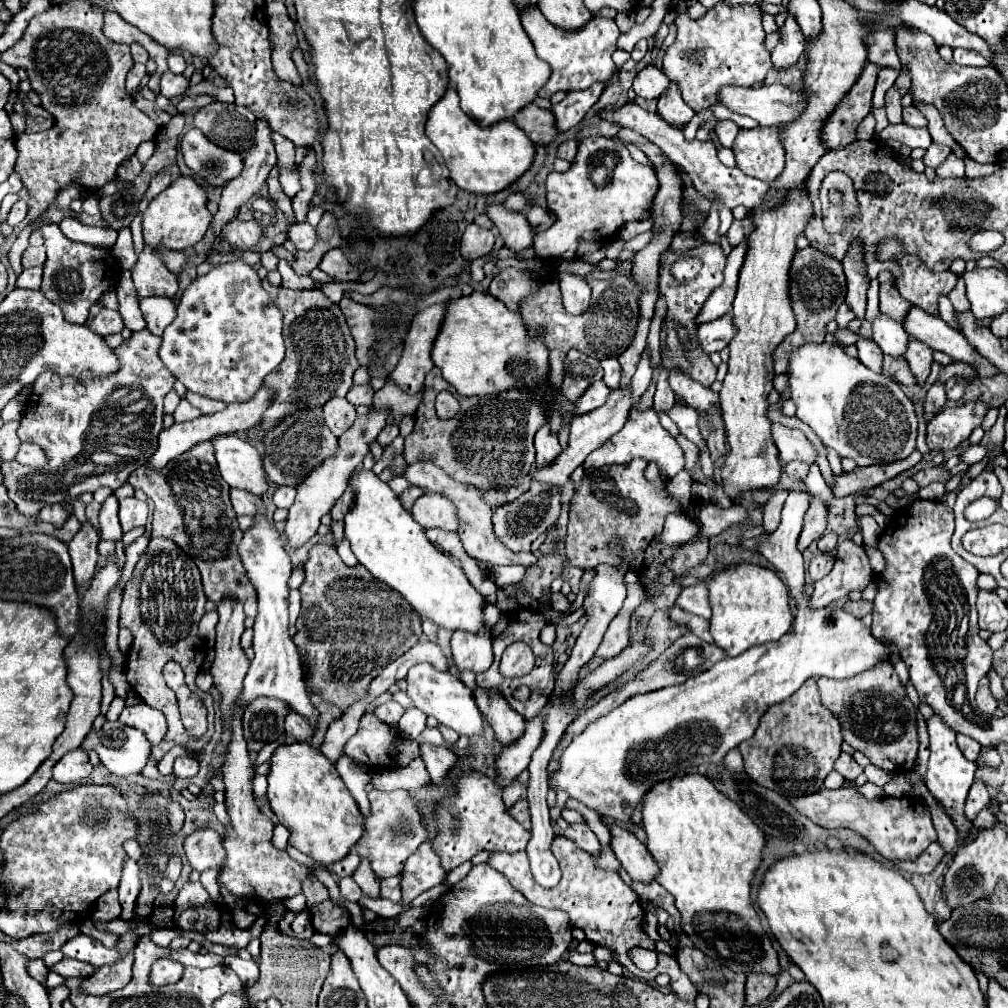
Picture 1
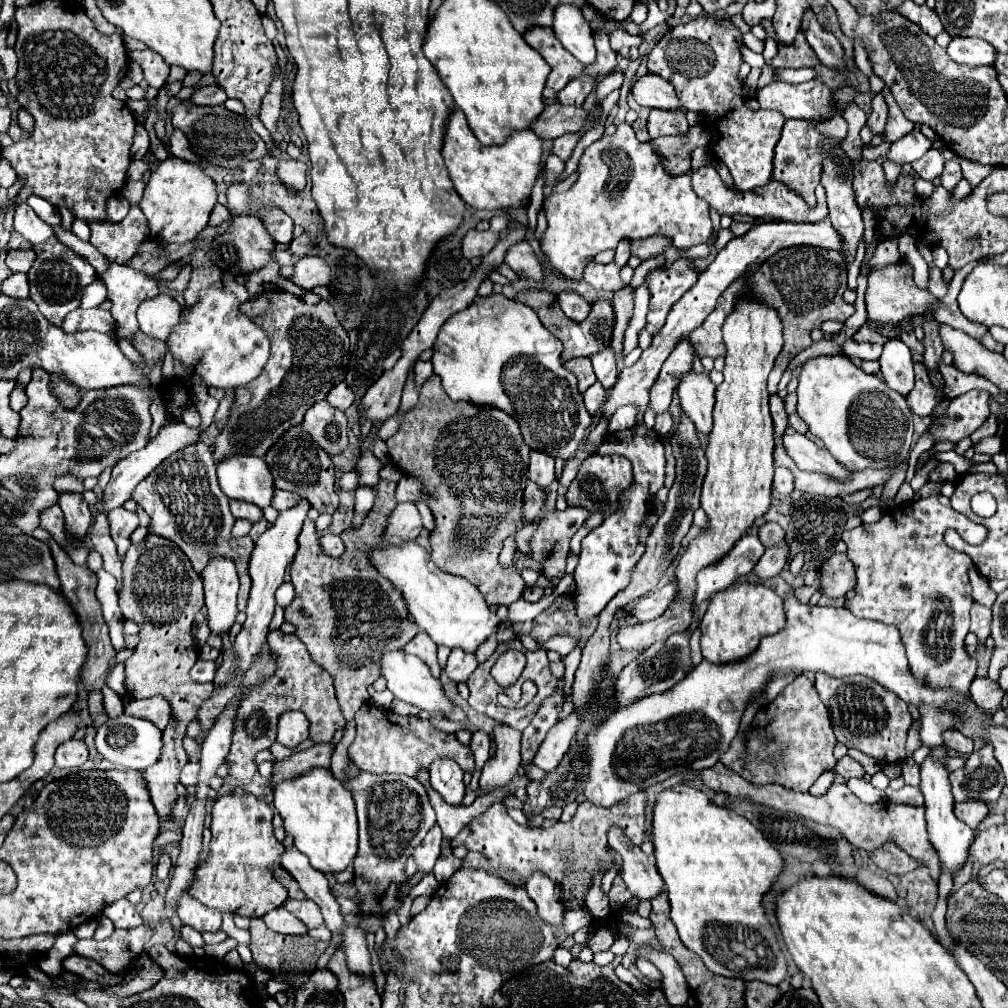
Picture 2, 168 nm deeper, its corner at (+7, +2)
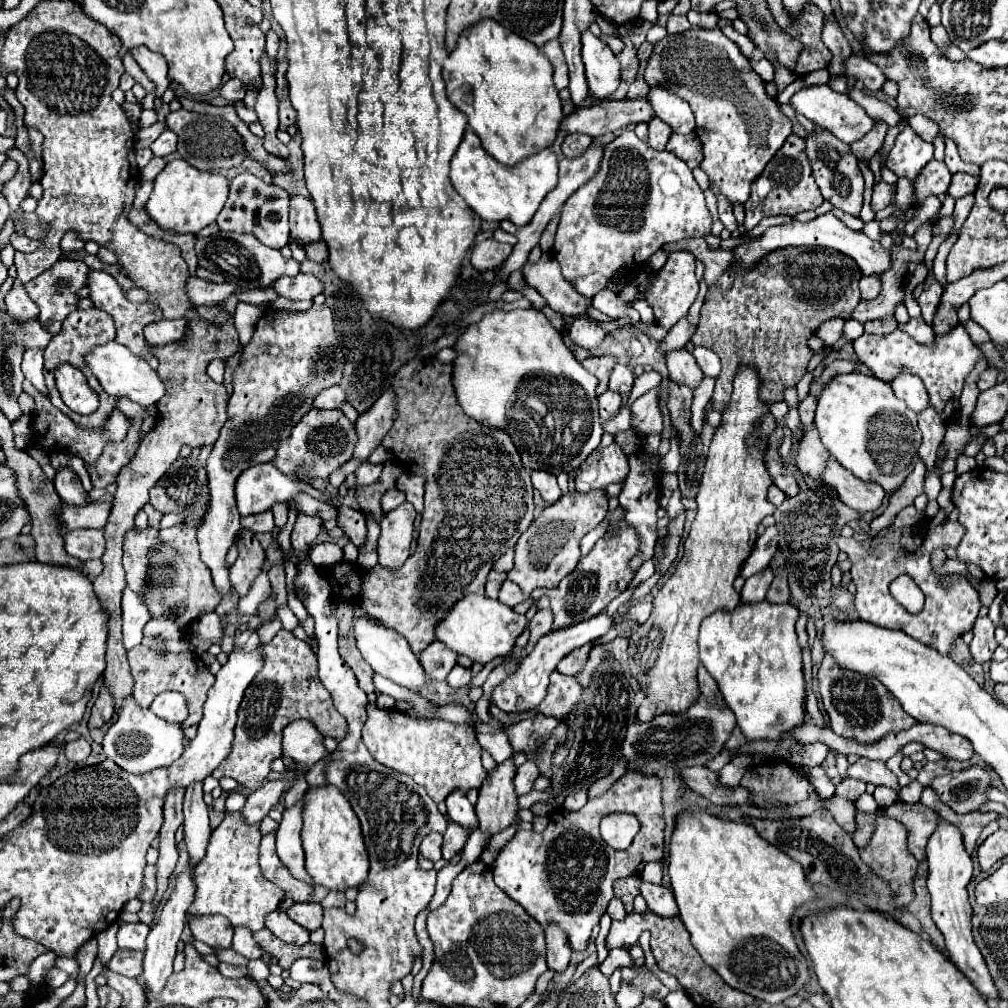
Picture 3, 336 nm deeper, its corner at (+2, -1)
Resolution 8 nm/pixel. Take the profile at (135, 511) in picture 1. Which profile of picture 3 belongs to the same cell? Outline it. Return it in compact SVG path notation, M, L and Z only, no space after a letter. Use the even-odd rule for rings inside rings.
M132 527L124 535L124 569L126 569L126 581L132 591L142 595L146 571L148 571L148 549L156 545L156 535L158 529L146 527L146 529L136 529Z

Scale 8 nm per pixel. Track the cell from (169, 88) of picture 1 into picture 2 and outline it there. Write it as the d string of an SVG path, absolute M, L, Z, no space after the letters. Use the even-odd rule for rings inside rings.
M149 48L147 50L133 50L131 56L141 66L147 84L151 88L157 88L157 90L163 88L163 84L165 84L165 80L169 76L169 66L165 64L165 60L157 52L153 52Z

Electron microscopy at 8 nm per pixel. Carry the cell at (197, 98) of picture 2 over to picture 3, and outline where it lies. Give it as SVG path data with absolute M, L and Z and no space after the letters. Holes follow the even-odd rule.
M230 79L226 85L220 87L220 95L234 103L234 101L242 101L246 93L244 93L244 87L242 87L242 83L238 79Z

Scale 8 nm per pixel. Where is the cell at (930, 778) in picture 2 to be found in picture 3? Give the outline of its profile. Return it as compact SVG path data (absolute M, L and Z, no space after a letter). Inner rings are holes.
M938 815L938 827L932 833L932 837L928 839L926 845L926 853L928 853L928 891L932 895L932 921L936 923L936 927L942 931L944 939L946 939L946 949L948 955L952 959L952 963L972 981L972 985L988 999L988 1001L998 1001L998 989L988 973L986 961L980 953L980 949L974 943L972 937L972 925L970 925L970 917L972 917L972 907L968 903L968 891L966 885L972 879L972 859L964 847L964 837L962 833L944 817Z

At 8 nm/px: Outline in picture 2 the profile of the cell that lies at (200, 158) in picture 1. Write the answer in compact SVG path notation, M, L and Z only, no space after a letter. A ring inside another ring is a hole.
M173 130L173 136L169 136L169 152L171 152L173 156L177 156L177 158L191 160L191 162L199 162L199 160L195 160L197 156L191 152L185 134L179 132L179 130Z

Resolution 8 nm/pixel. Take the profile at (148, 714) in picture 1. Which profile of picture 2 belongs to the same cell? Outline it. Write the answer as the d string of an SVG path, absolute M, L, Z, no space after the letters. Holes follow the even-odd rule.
M151 696L145 700L125 700L125 710L131 716L139 716L145 720L151 720L159 730L165 730L169 718L171 718L171 702L167 698Z

